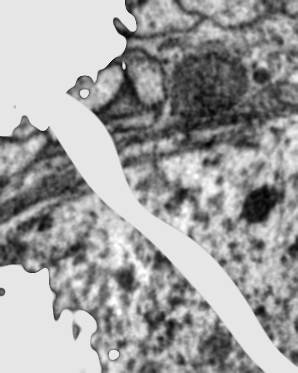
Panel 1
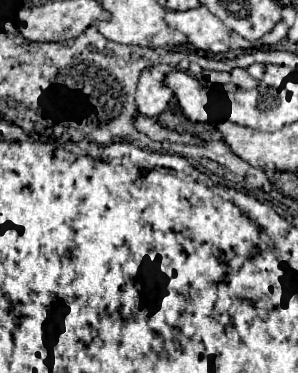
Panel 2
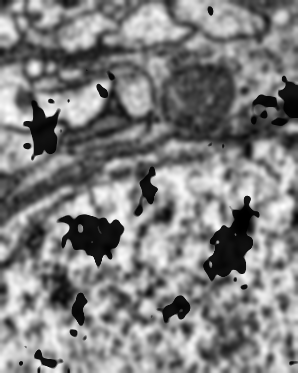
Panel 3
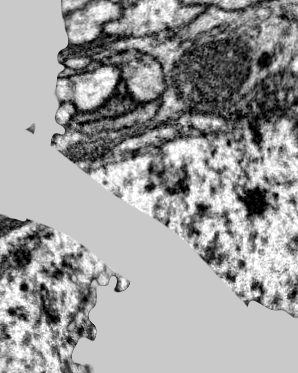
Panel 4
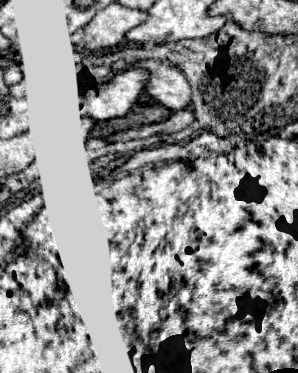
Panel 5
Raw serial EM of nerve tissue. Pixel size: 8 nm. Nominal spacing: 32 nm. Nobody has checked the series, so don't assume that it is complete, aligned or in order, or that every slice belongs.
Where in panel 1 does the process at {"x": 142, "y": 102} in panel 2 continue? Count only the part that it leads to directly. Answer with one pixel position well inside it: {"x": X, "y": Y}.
{"x": 147, "y": 80}

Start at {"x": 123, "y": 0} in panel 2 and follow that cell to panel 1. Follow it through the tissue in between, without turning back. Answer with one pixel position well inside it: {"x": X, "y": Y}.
{"x": 161, "y": 14}

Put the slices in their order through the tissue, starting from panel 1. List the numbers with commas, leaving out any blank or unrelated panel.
1, 4, 3, 5, 2

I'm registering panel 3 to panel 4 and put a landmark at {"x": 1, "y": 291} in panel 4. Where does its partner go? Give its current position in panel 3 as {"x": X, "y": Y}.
{"x": 11, "y": 276}

